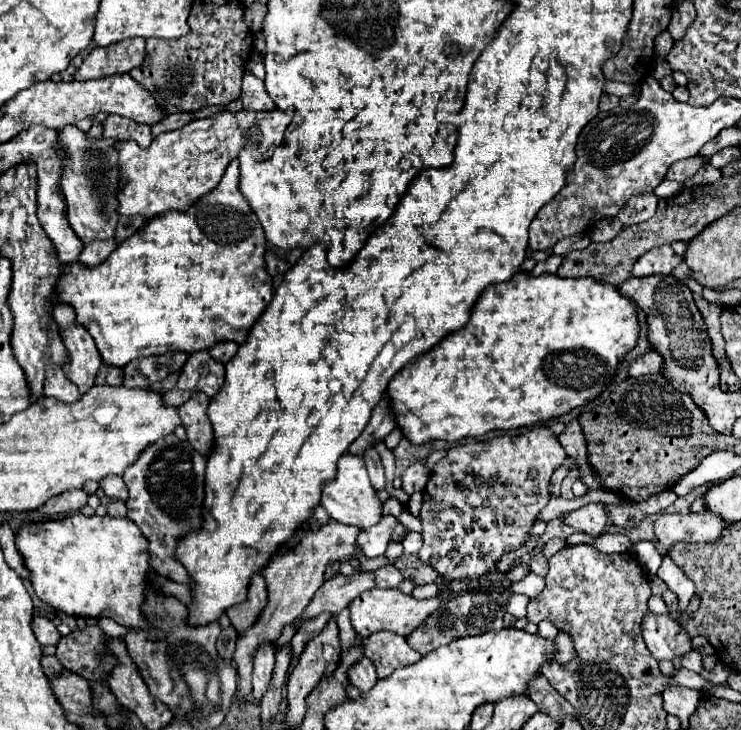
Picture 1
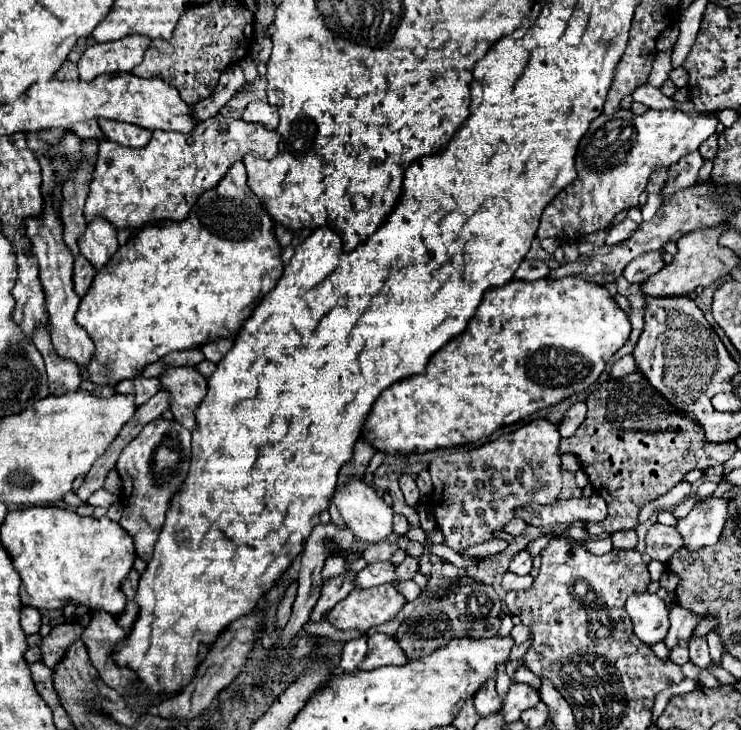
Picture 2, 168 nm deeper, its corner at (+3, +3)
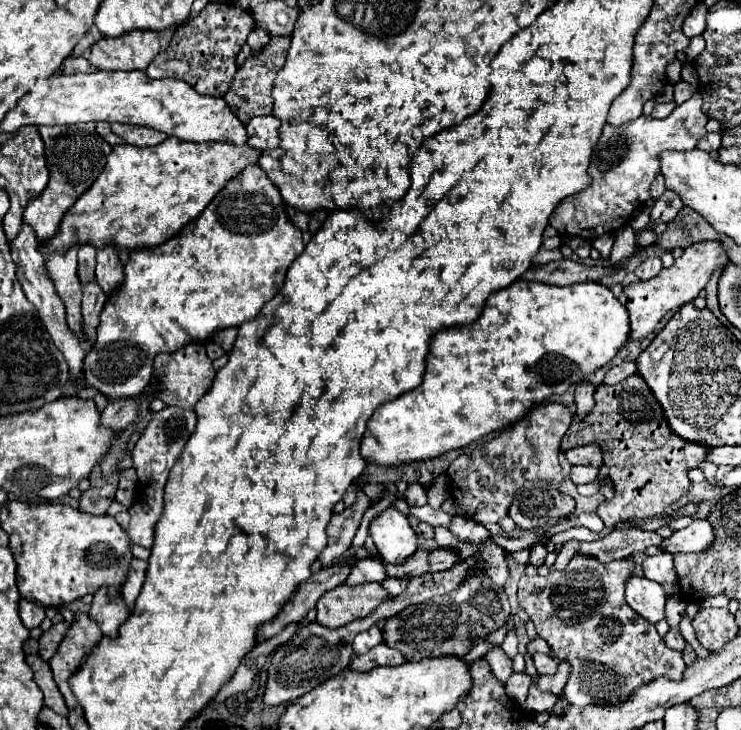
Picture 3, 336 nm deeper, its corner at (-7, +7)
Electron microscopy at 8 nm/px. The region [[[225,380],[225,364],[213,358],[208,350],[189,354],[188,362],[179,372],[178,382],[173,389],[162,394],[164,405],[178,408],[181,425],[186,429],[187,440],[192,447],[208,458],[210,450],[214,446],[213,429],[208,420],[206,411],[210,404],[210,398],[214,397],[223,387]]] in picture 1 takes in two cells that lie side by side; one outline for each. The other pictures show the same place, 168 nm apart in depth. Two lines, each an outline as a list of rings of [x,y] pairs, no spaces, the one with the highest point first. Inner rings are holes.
[[[208,350],[189,354],[173,389],[162,394],[164,405],[181,407],[195,392],[214,397],[223,387],[225,364],[213,358]]]
[[[195,392],[178,408],[181,425],[186,429],[187,440],[192,447],[208,458],[214,446],[213,429],[206,411],[210,398],[203,392]]]

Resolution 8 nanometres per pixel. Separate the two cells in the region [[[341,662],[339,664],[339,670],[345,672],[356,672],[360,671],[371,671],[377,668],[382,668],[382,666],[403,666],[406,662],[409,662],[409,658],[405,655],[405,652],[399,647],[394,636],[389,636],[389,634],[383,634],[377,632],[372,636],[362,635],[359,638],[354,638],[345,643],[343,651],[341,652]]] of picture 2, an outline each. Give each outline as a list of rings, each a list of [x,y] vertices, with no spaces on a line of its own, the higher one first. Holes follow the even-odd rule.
[[[377,632],[367,639],[367,655],[361,662],[360,671],[371,671],[382,666],[403,666],[409,662],[394,636]]]
[[[366,634],[359,638],[354,638],[345,643],[343,651],[341,652],[341,662],[339,670],[345,672],[356,672],[359,670],[361,662],[367,655],[367,639]]]

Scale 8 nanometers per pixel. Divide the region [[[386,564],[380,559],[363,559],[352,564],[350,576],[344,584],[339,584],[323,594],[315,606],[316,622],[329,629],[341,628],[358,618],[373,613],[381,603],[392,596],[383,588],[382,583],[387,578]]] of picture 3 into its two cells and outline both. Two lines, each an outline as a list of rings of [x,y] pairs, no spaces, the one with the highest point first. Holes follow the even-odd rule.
[[[363,559],[352,564],[350,576],[344,584],[358,586],[366,582],[383,583],[387,578],[386,564],[380,559]]]
[[[366,582],[358,586],[339,584],[319,598],[315,606],[316,622],[329,629],[341,628],[370,615],[391,597],[382,583]]]

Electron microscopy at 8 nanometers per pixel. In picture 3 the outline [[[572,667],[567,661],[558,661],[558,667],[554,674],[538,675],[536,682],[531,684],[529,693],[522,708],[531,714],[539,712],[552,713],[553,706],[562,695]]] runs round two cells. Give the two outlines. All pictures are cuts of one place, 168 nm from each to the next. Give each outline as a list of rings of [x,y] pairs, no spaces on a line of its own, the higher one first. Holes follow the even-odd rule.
[[[558,661],[558,667],[554,674],[538,675],[536,682],[539,689],[551,692],[557,695],[557,697],[560,697],[571,672],[571,664],[568,664],[567,661]]]
[[[537,682],[531,684],[528,692],[527,699],[522,704],[522,708],[531,714],[537,712],[552,713],[551,710],[553,710],[553,706],[558,701],[557,695],[539,689]]]

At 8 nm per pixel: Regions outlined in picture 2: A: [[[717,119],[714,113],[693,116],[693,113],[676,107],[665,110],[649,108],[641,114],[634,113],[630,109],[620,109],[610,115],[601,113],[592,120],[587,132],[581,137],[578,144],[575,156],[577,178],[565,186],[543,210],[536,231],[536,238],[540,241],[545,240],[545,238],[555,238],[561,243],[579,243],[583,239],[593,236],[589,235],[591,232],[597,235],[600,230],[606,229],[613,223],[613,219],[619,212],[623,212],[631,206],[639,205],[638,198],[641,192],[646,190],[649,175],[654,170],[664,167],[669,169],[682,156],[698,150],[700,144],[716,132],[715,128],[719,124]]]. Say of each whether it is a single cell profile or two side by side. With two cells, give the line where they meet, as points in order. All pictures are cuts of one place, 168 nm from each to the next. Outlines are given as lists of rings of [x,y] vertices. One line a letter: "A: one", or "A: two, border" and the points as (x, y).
A: one

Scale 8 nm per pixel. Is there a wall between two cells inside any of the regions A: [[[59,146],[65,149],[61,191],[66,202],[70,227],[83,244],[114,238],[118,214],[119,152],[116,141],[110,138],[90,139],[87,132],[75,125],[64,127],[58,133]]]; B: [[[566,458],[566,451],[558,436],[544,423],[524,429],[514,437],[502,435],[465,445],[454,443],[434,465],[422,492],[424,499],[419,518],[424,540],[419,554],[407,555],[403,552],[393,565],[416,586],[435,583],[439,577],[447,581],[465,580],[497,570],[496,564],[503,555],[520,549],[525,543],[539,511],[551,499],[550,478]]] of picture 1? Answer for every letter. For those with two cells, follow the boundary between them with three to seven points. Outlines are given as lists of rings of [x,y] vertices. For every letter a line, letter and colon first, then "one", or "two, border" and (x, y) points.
A: one
B: two, border (419, 554), (419, 558), (426, 562), (440, 576)

